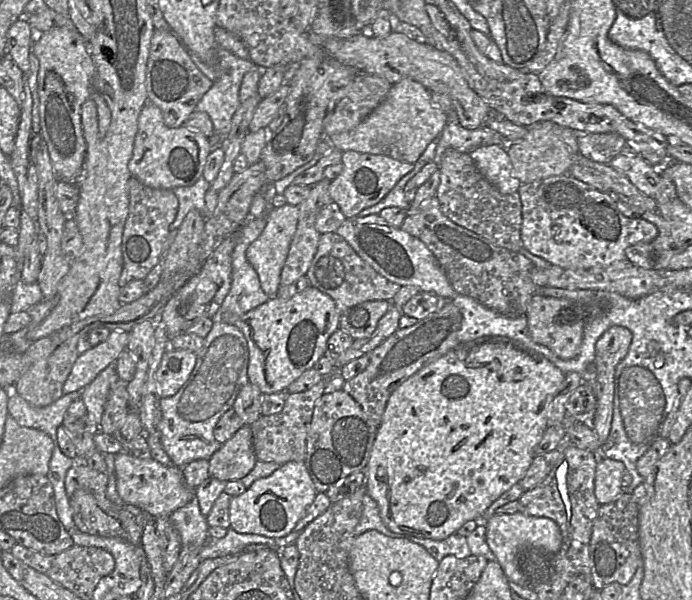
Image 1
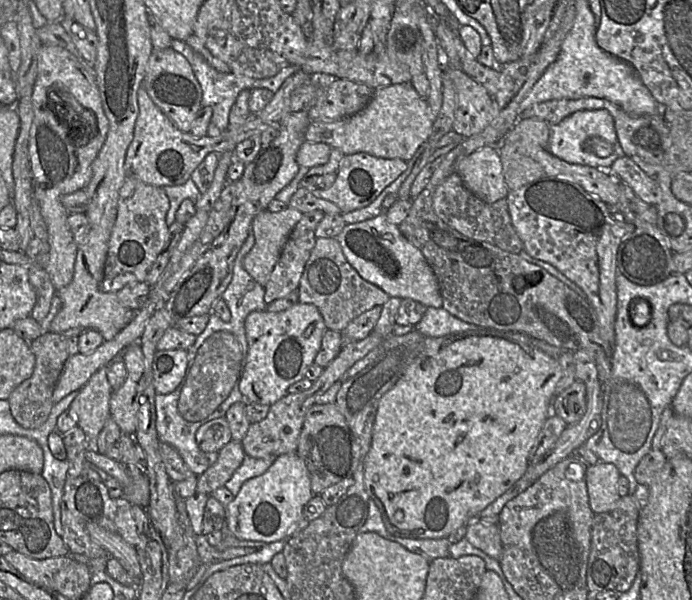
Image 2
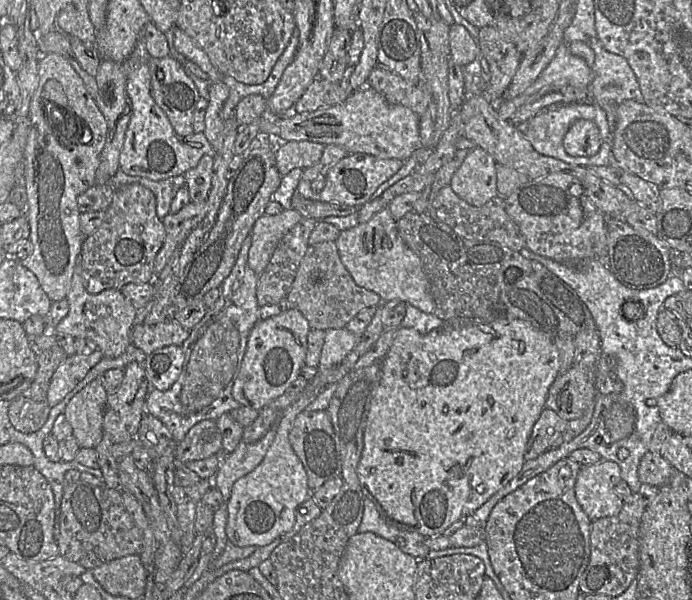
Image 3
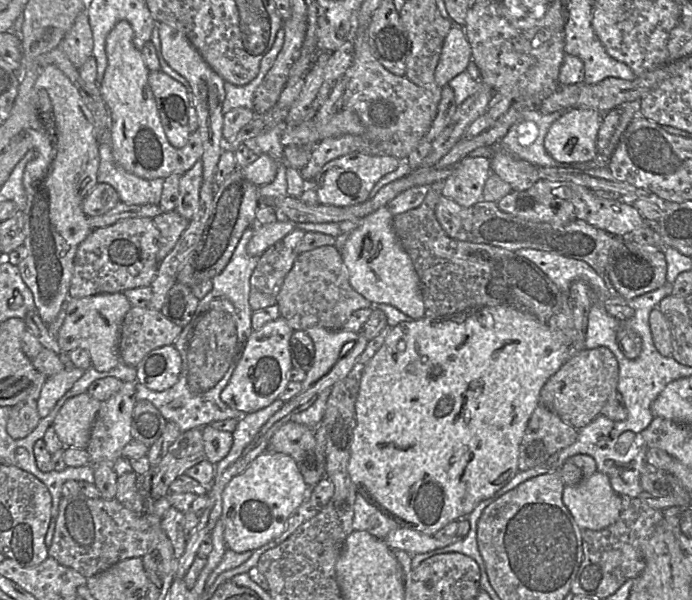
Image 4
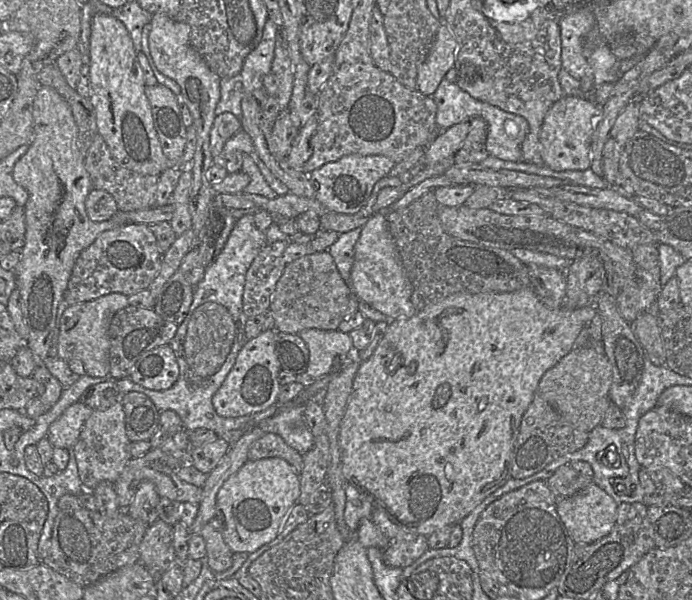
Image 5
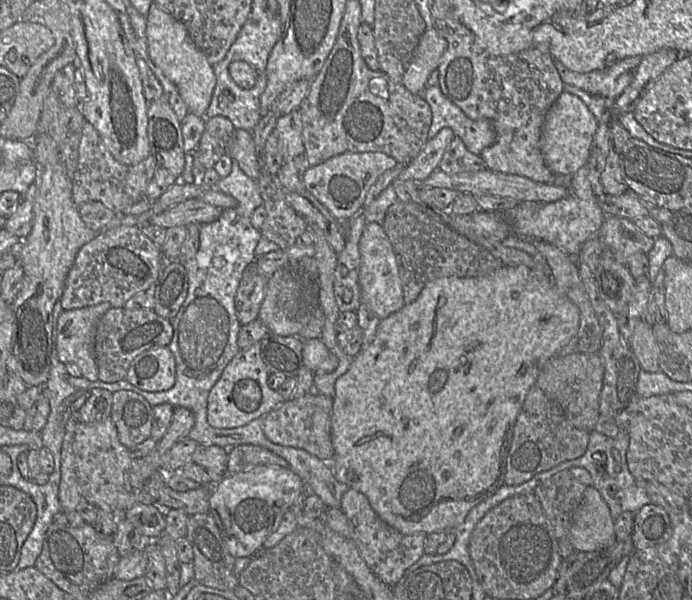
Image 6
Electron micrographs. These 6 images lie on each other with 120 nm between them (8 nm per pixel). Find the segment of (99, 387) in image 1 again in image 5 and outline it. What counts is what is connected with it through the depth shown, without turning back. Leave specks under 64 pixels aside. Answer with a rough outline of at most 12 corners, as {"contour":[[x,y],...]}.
{"contour":[[80,401],[49,427],[53,447],[72,449],[93,410]]}

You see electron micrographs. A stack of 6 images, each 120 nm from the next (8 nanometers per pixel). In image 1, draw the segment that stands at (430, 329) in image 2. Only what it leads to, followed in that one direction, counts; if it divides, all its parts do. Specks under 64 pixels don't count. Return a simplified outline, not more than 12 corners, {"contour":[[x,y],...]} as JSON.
{"contour":[[463,295],[460,343],[504,336],[534,350],[526,315],[511,319]]}

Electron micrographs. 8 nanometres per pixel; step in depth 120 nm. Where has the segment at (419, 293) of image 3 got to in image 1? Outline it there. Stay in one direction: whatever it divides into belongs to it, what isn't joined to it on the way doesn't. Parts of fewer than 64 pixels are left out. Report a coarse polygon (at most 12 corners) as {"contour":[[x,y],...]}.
{"contour":[[378,214],[336,233],[389,281],[451,300],[434,254]]}

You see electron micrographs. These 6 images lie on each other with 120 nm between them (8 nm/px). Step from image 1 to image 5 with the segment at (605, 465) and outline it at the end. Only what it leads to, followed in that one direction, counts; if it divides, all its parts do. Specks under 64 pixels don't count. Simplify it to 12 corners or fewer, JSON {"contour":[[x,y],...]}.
{"contour":[[591,484],[557,505],[572,540],[593,543],[618,504]]}

